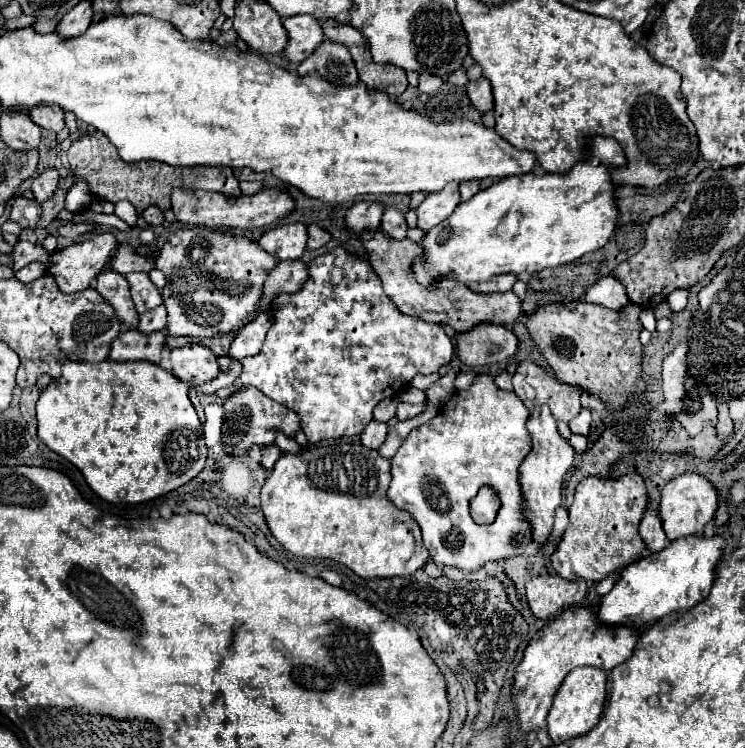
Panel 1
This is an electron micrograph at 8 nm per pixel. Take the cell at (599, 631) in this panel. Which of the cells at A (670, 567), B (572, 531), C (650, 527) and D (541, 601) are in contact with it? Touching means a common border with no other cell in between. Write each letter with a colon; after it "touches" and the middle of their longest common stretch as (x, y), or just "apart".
A: touches (604, 623)
B: apart
C: apart
D: touches (562, 611)

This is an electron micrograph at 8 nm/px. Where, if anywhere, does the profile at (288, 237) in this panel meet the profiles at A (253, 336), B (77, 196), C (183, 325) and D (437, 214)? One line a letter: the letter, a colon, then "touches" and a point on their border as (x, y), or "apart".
A: apart
B: apart
C: touches (267, 251)
D: apart

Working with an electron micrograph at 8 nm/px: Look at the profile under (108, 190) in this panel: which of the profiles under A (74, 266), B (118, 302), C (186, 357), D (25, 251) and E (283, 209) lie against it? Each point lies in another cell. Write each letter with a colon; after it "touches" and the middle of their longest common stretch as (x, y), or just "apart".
A: apart
B: apart
C: apart
D: apart
E: touches (200, 189)

